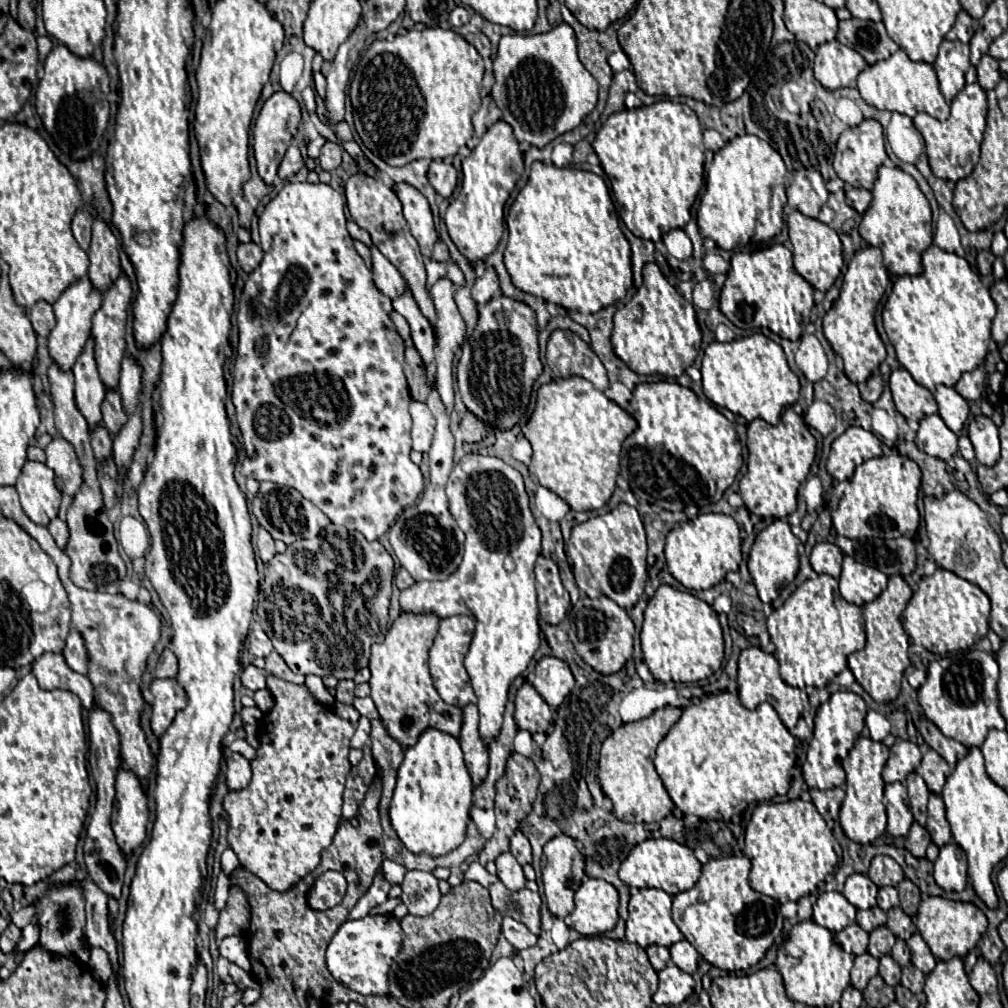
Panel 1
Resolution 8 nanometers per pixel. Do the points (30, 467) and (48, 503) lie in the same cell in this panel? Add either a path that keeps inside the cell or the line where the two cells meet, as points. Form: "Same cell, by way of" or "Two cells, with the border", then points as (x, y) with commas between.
Same cell, by way of (44, 503)

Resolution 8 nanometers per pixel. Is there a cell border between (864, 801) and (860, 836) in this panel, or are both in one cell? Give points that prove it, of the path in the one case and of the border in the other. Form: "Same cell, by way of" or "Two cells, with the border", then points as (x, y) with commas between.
Same cell, by way of (864, 819)

